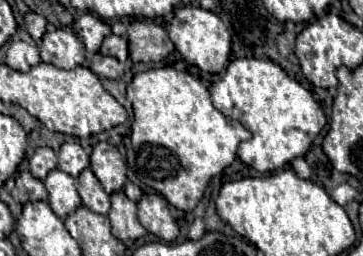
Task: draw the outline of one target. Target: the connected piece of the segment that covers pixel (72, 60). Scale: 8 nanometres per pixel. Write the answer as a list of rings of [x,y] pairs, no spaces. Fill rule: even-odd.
[[[55,29],[43,35],[39,43],[39,53],[43,63],[51,63],[61,69],[75,69],[85,65],[85,47],[83,43],[63,29]]]

